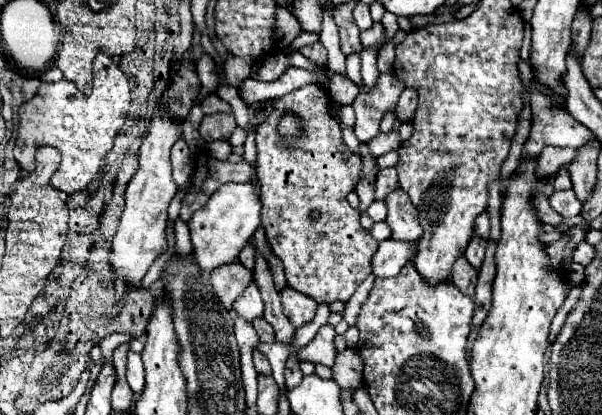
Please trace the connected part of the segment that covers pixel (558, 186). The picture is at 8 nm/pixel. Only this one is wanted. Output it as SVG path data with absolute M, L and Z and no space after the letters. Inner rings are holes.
M559 168L555 180L553 180L553 188L555 190L569 190L571 188L571 178L569 178L569 172L567 168Z

